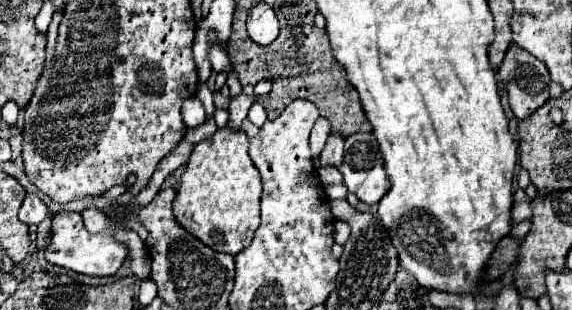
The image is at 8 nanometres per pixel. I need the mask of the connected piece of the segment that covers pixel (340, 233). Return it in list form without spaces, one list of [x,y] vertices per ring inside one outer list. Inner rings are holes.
[[[336,221],[334,223],[334,241],[338,245],[344,245],[348,241],[348,237],[350,237],[350,225],[344,221]]]

